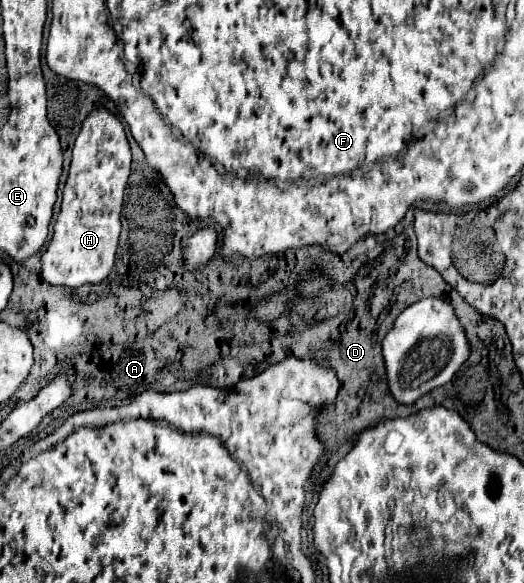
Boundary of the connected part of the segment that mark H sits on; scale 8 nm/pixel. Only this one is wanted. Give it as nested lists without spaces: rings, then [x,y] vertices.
[[[105,106],[91,110],[73,146],[73,162],[63,188],[61,212],[53,226],[53,238],[41,254],[41,274],[49,284],[77,288],[81,284],[97,284],[107,278],[115,262],[123,194],[129,172],[131,148],[125,124]]]

